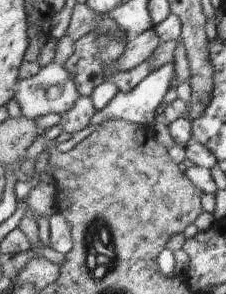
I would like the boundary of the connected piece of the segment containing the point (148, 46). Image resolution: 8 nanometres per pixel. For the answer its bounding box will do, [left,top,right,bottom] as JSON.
[108,26,161,75]

